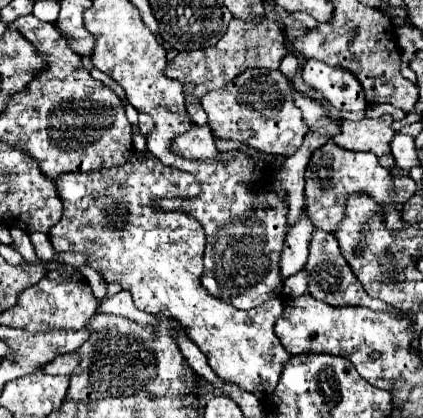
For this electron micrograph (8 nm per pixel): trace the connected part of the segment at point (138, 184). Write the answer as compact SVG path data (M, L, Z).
M140 151L134 153L122 167L112 167L110 171L102 171L102 173L62 173L62 177L58 177L54 183L58 197L64 203L60 221L48 231L54 251L86 253L88 265L98 273L102 273L106 283L118 283L122 285L122 289L130 291L134 305L138 309L180 321L182 329L208 357L212 371L222 381L234 383L256 397L266 395L264 399L270 399L270 393L276 389L284 363L288 363L292 357L290 353L286 353L286 349L282 349L274 333L274 325L284 311L282 299L276 297L250 311L242 311L232 305L226 305L224 301L210 297L206 289L200 287L200 277L204 269L204 247L206 247L202 225L190 213L178 209L156 211L152 207L156 199L198 197L202 187L198 185L194 175L176 167L162 165L162 161L156 159L150 151Z

